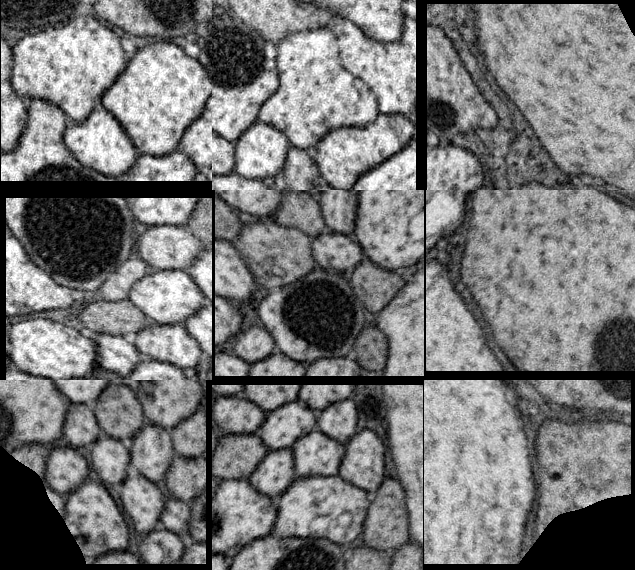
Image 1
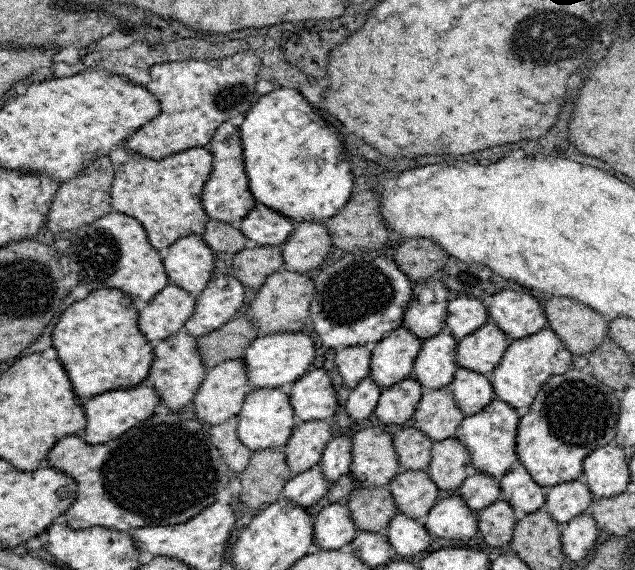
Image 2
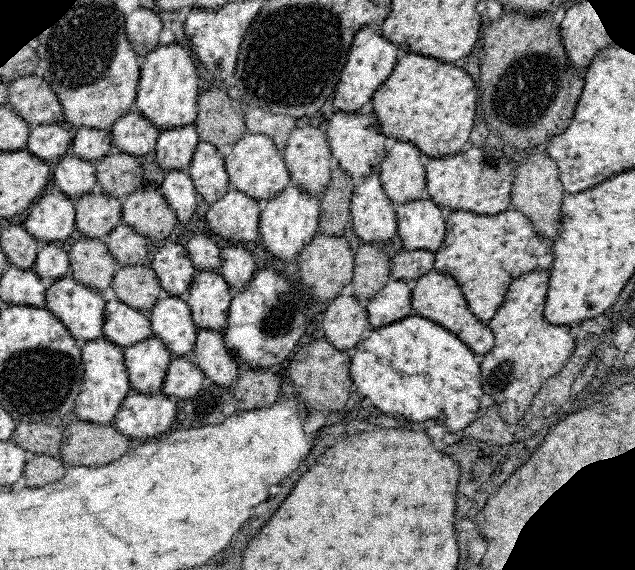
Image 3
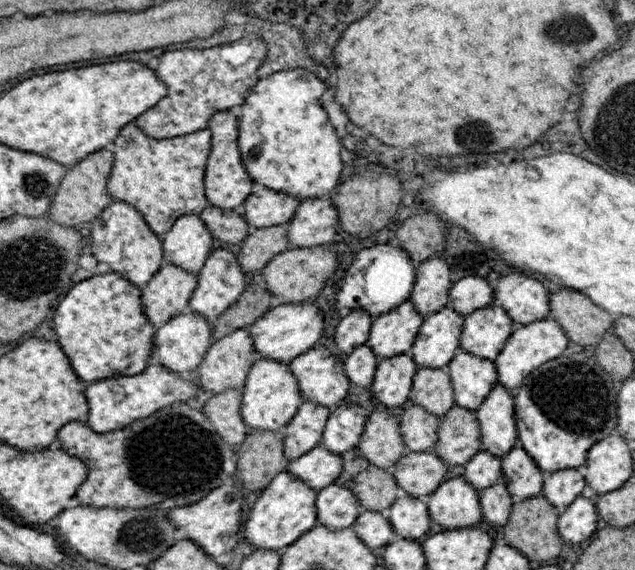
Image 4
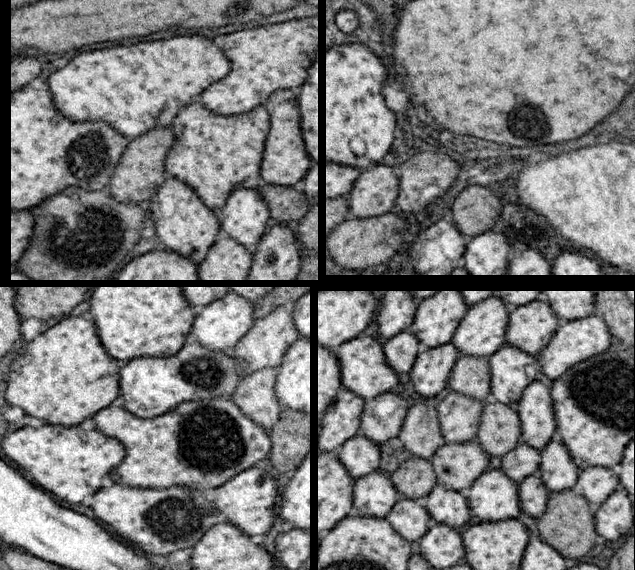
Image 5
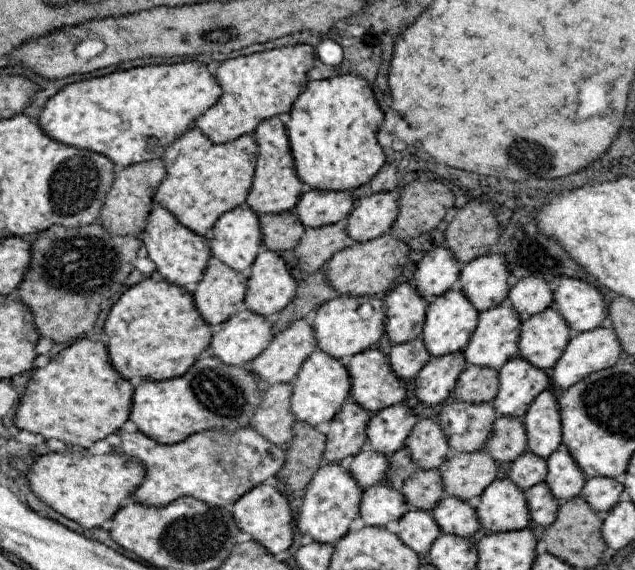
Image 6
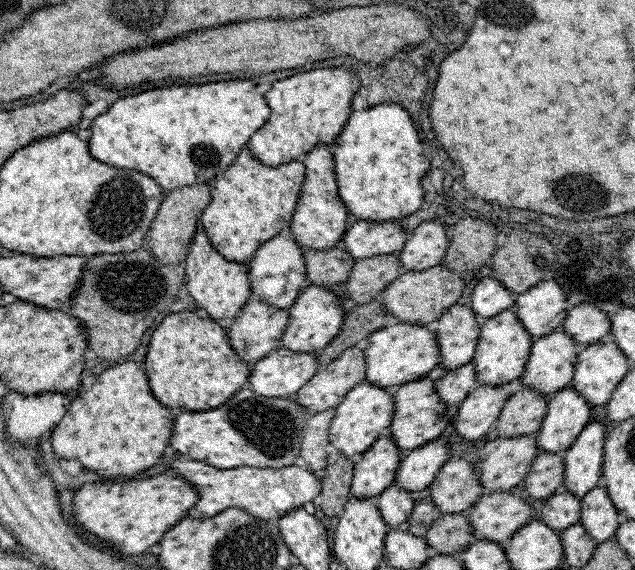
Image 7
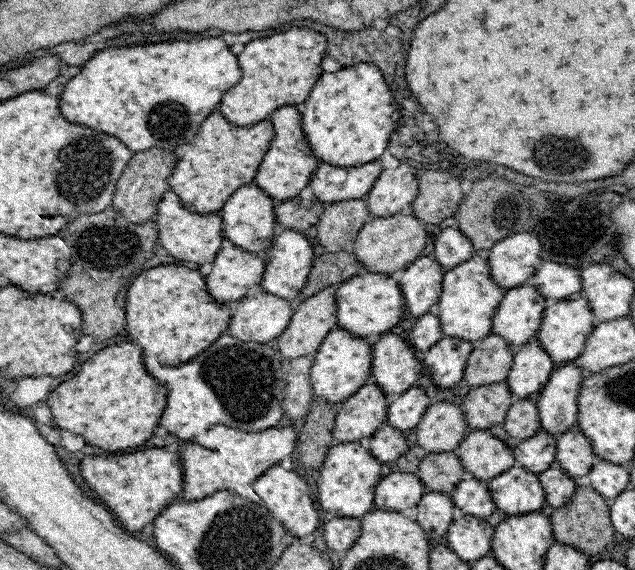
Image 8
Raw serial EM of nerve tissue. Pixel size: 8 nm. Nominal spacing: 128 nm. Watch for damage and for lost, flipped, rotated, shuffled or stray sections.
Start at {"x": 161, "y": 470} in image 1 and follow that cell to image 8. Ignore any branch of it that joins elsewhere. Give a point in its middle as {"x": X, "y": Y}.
{"x": 481, "y": 453}

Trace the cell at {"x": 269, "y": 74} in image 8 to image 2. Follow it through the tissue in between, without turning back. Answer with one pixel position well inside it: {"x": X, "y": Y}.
{"x": 194, "y": 98}

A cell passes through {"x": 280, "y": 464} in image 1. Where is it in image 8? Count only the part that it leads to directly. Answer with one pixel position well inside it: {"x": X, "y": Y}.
{"x": 531, "y": 366}

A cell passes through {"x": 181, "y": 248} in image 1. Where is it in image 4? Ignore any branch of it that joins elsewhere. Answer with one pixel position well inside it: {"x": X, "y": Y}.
{"x": 225, "y": 366}

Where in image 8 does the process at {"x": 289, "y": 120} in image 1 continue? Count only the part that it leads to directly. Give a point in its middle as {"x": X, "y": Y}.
{"x": 222, "y": 158}

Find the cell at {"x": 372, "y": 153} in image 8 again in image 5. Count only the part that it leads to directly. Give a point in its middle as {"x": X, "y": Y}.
{"x": 340, "y": 97}

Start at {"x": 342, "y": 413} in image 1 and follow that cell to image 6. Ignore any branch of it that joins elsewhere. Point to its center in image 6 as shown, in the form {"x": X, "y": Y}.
{"x": 530, "y": 296}

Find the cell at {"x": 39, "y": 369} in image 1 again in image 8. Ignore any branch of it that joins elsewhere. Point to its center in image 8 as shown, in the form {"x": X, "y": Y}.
{"x": 348, "y": 478}

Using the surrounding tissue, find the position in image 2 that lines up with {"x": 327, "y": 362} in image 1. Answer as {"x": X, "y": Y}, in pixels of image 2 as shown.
{"x": 397, "y": 312}

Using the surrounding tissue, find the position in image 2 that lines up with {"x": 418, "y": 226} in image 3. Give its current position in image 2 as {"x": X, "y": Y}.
{"x": 204, "y": 259}

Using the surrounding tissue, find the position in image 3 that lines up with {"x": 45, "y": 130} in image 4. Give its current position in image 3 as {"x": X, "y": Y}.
{"x": 598, "y": 220}

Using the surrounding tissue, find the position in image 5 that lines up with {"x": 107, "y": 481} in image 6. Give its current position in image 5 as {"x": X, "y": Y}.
{"x": 104, "y": 456}

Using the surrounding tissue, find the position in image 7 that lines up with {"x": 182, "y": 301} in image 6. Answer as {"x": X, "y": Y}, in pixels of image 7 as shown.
{"x": 206, "y": 341}

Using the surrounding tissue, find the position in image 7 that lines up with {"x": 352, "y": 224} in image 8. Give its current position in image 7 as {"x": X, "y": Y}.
{"x": 398, "y": 272}

